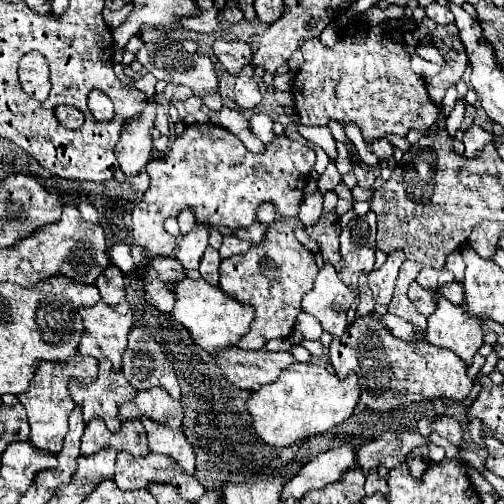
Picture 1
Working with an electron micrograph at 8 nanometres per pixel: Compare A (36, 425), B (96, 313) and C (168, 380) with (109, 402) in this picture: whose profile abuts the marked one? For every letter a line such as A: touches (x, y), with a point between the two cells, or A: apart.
A: touches (81, 383)
B: touches (110, 365)
C: touches (128, 381)

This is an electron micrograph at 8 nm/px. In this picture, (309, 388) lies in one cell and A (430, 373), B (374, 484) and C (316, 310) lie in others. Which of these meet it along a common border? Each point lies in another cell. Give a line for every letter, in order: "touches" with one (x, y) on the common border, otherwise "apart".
A: touches (346, 377)
B: apart
C: apart

